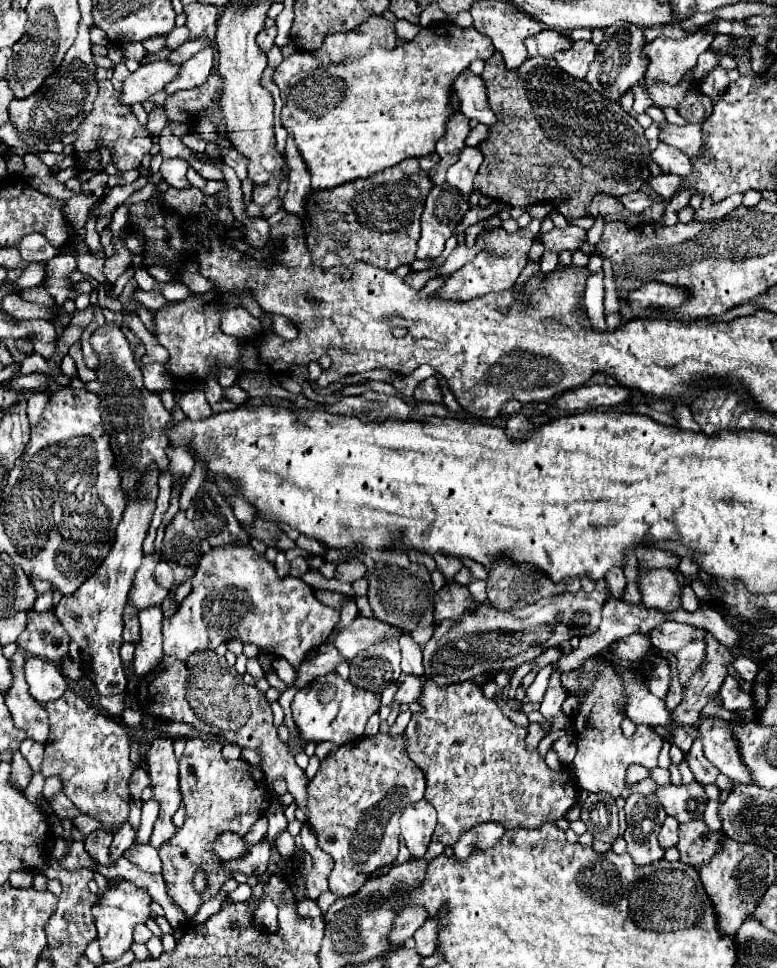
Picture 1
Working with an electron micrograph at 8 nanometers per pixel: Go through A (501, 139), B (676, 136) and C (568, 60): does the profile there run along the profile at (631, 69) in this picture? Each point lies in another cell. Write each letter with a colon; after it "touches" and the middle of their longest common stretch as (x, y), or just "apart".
A: touches (599, 93)
B: apart
C: touches (590, 63)

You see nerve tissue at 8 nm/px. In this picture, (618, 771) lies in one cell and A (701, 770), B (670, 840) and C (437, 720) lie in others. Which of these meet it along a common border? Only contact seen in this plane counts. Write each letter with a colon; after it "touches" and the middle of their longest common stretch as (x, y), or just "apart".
A: apart
B: apart
C: touches (576, 781)

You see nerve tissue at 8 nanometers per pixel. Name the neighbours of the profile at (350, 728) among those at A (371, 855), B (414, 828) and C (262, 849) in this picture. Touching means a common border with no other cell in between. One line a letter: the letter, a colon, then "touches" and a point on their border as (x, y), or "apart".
A: touches (351, 740)
B: apart
C: apart

